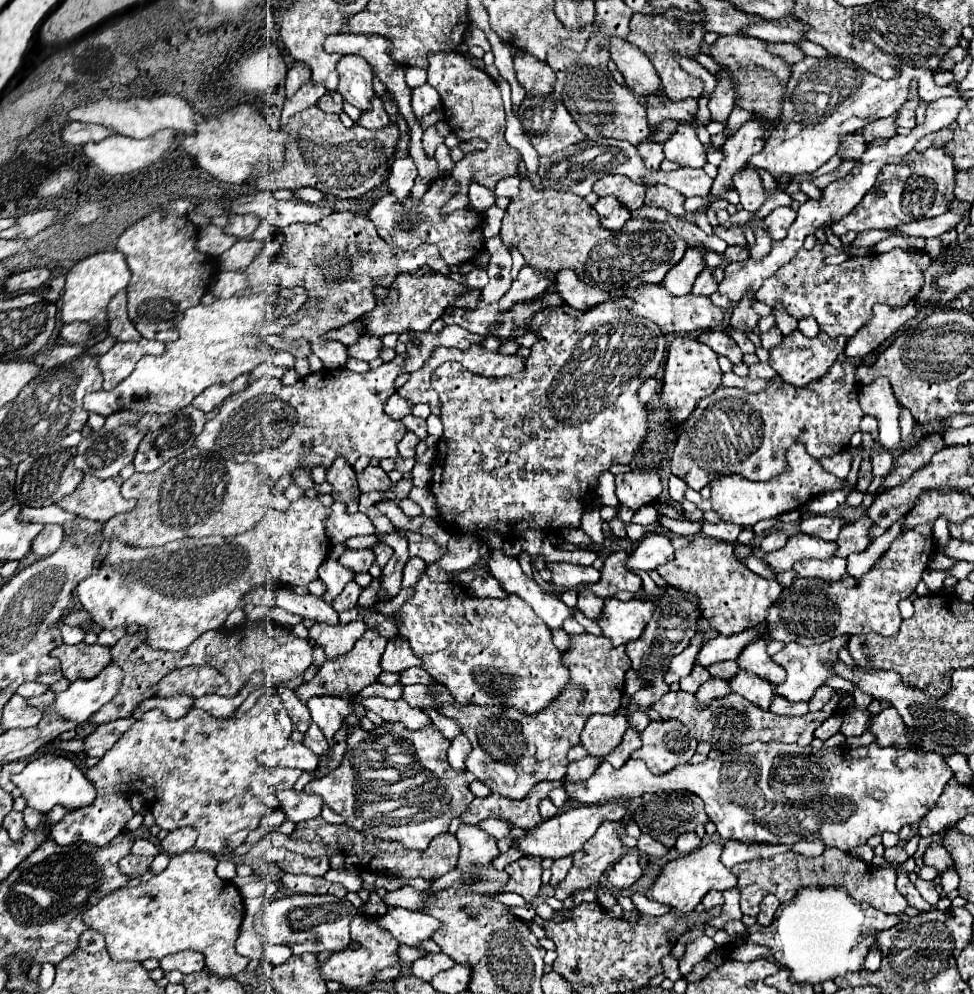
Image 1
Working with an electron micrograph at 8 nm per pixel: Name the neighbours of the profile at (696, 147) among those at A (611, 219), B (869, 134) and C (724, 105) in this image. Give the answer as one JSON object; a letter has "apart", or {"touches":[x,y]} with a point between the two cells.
{"A":"apart","B":"apart","C":"apart"}

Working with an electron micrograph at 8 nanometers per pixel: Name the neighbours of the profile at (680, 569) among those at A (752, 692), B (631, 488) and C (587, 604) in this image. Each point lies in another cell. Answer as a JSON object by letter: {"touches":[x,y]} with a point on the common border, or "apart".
{"A":"apart","B":"apart","C":"apart"}

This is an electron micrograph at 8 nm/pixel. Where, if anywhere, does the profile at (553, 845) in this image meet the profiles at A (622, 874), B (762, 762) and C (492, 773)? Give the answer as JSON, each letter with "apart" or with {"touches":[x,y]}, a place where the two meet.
{"A":"apart","B":{"touches":[605,801]},"C":"apart"}

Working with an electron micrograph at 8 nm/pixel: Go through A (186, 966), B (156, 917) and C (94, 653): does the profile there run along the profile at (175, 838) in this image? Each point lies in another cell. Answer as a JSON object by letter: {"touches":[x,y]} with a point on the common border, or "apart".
{"A":"apart","B":{"touches":[183,852]},"C":"apart"}

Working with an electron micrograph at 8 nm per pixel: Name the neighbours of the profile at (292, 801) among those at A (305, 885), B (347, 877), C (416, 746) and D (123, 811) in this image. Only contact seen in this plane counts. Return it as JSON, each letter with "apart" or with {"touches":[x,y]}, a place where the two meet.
{"A":"apart","B":"apart","C":{"touches":[315,794]},"D":{"touches":[278,792]}}

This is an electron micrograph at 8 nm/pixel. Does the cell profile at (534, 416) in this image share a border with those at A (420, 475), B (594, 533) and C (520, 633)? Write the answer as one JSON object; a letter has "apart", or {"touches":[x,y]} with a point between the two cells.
{"A":{"touches":[431,475]},"B":{"touches":[582,515]},"C":"apart"}

